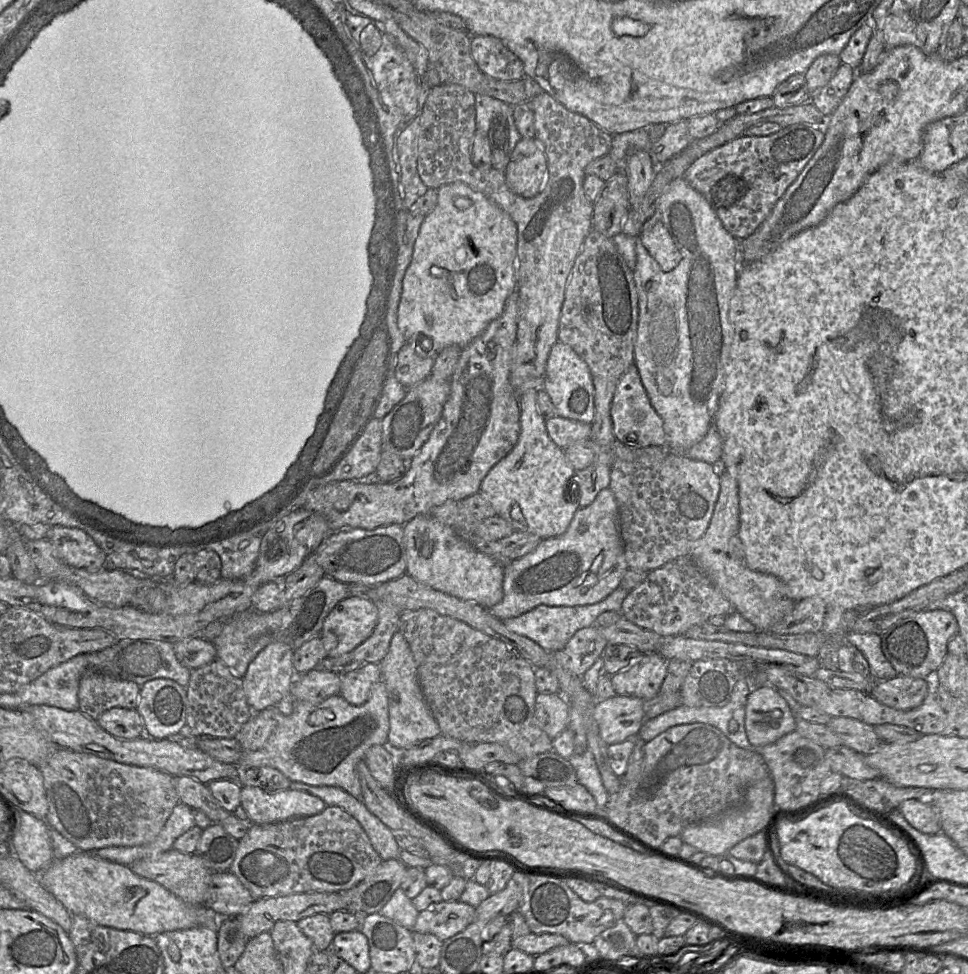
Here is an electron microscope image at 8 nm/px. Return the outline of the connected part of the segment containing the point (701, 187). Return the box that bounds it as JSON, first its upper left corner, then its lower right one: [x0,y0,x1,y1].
[682,123,825,240]

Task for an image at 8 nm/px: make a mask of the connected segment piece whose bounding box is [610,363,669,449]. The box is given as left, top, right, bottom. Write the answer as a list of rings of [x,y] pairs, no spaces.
[[[635,363],[619,380],[612,399],[610,414],[613,433],[619,442],[632,447],[654,446],[669,449],[662,419],[650,403]]]

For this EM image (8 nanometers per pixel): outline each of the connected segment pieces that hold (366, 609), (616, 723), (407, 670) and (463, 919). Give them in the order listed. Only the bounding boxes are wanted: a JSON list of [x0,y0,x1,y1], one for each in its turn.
[[320,594,378,657],[594,694,646,745],[379,631,442,749],[412,901,476,941]]

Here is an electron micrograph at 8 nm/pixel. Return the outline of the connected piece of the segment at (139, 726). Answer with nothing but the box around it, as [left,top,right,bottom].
[96,707,145,740]

